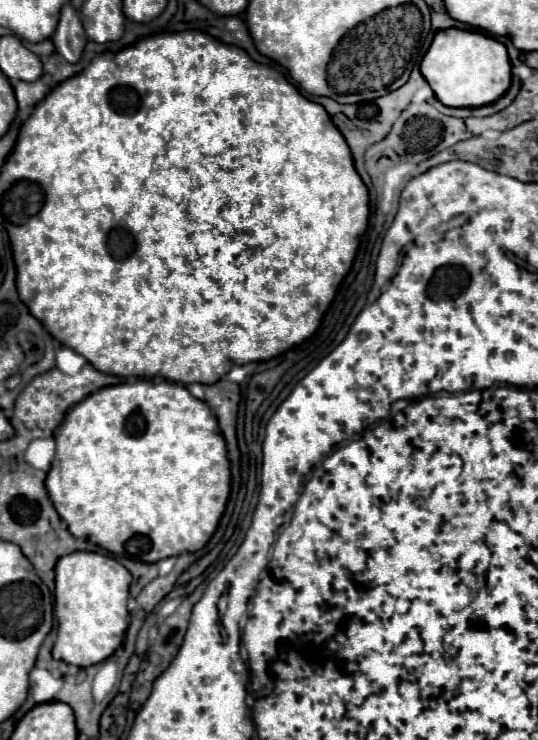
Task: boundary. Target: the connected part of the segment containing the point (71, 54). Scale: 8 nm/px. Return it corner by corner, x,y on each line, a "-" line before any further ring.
67,3
61,11
59,27
51,37
59,55
63,55
69,63
79,61
87,42
82,23
77,11

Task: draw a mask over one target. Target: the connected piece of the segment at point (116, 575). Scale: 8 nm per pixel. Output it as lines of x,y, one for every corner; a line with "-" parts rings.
75,551
61,557
55,565
55,617
59,621
59,631
53,647
53,657
77,667
89,667
111,657
115,649
121,645
129,625
129,611
127,611
129,585
131,585
131,573
119,561
107,555

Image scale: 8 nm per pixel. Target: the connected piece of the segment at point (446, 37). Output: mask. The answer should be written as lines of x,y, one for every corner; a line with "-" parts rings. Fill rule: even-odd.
443,29
421,61
421,73
447,107
483,107
497,101
511,85
511,63
503,43
477,31

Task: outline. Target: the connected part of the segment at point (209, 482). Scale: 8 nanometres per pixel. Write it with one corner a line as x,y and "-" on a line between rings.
141,379
131,385
119,383
119,385
103,387
103,389
91,393
91,397
85,397
79,405
69,409
69,413
65,415
65,421
57,429
55,443
57,443
57,453
55,453
55,459
47,473
45,485
47,485
49,497
59,513
59,517
67,523
69,531
75,537
83,537
119,557
127,557
127,559
141,561
141,563
155,563
165,557
199,551
215,533
219,519
225,511
225,503
227,503
230,492
231,471
229,471
229,461
227,461
227,449
225,449
223,435
219,433
217,419
211,413
209,405
205,401
199,401
197,397
193,397
185,385
171,383
165,379
159,379
159,381

